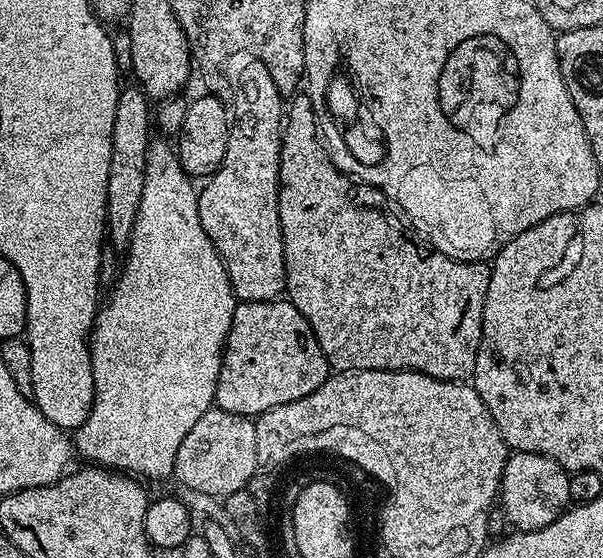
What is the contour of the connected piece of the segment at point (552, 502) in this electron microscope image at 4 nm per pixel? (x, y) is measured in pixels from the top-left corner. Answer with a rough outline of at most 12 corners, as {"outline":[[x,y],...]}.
{"outline":[[507,455],[506,524],[547,528],[571,503],[571,473],[547,456]]}

